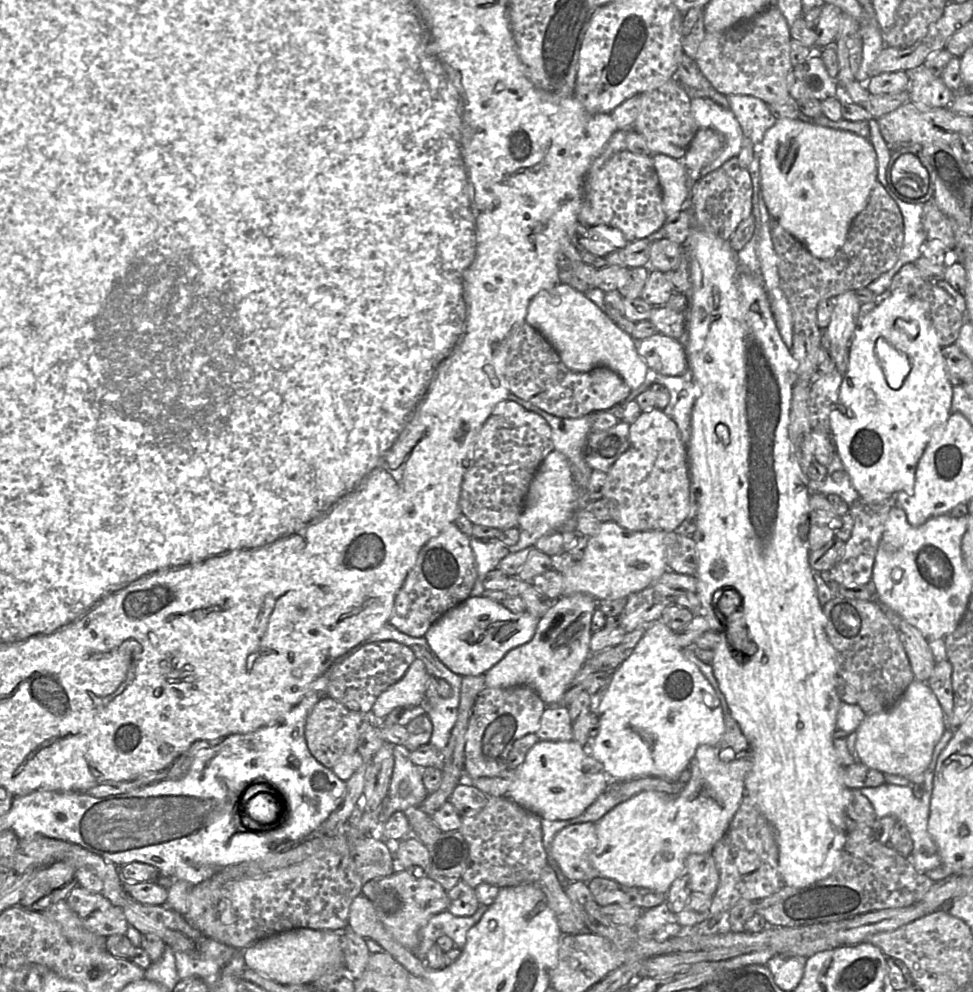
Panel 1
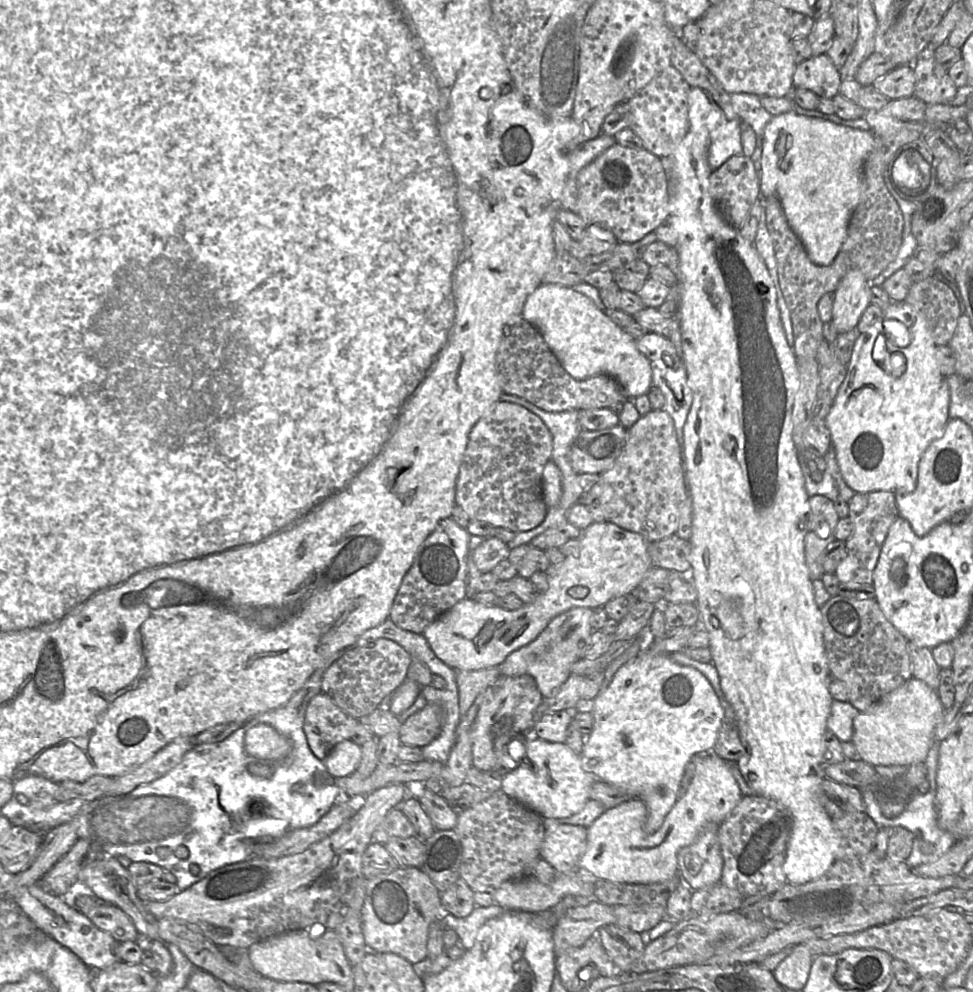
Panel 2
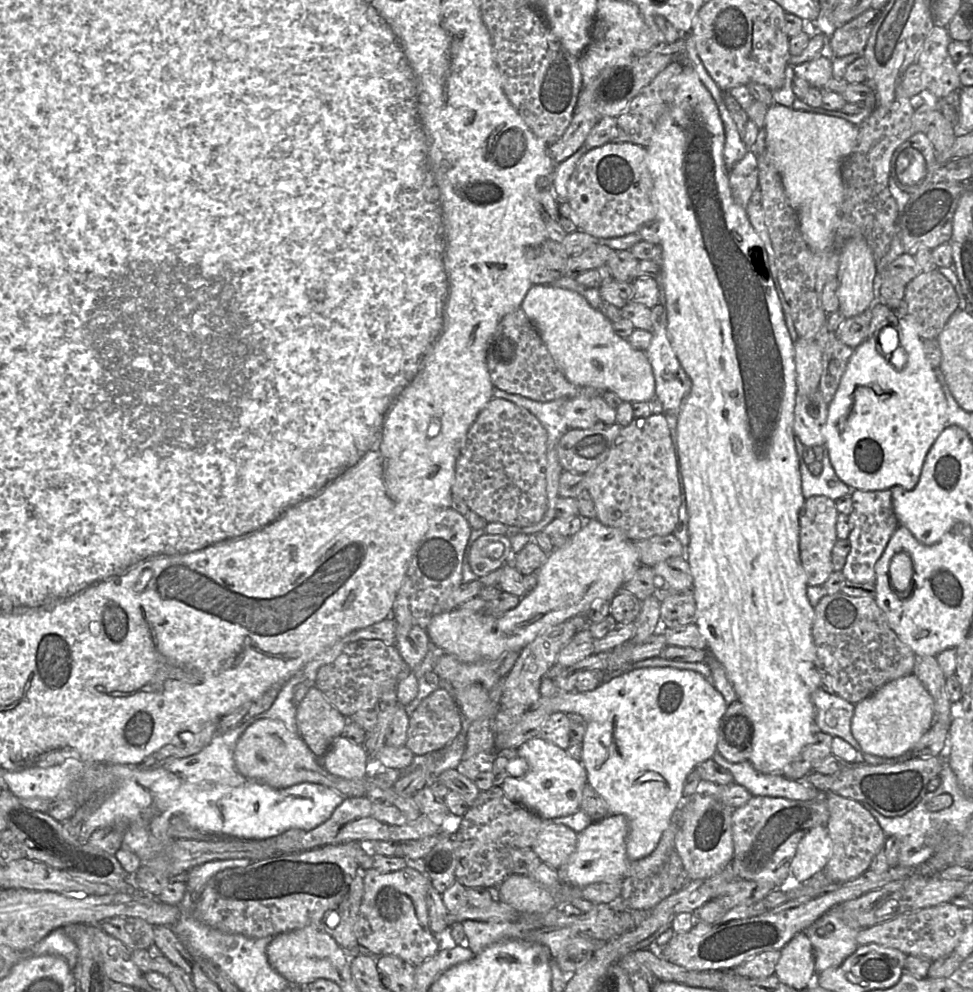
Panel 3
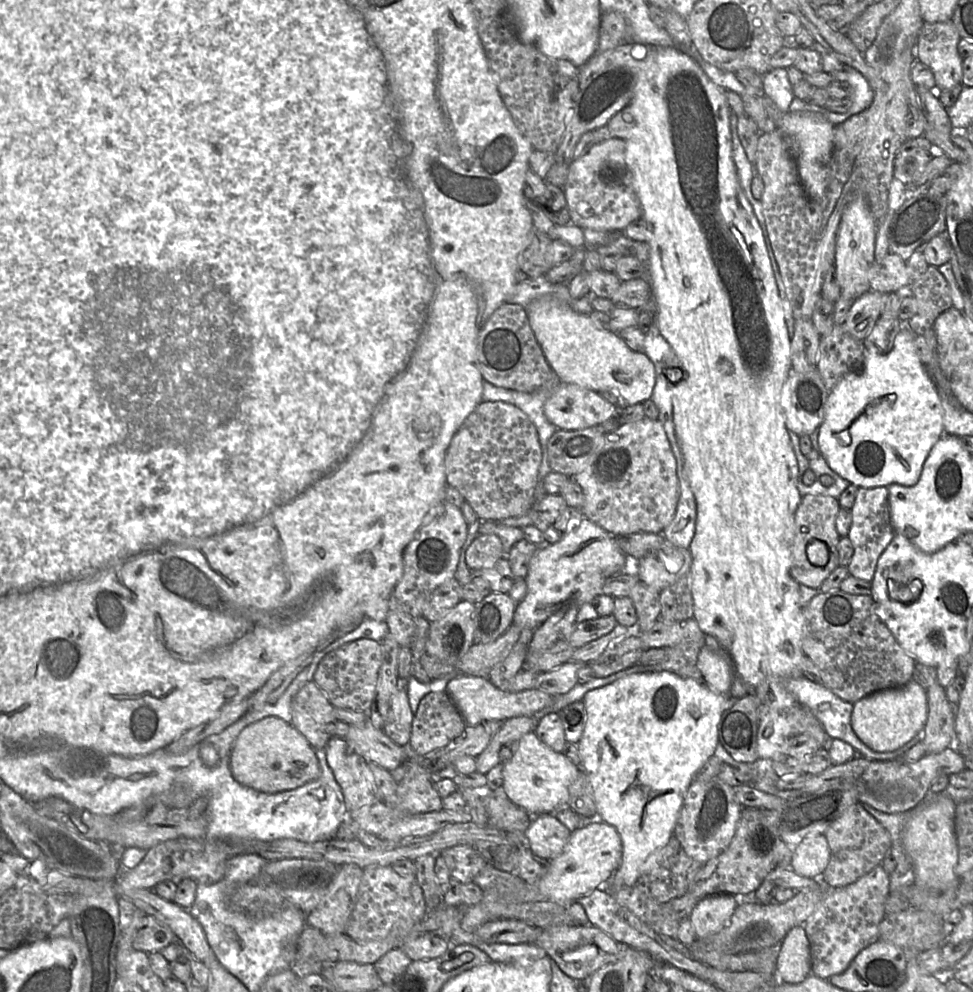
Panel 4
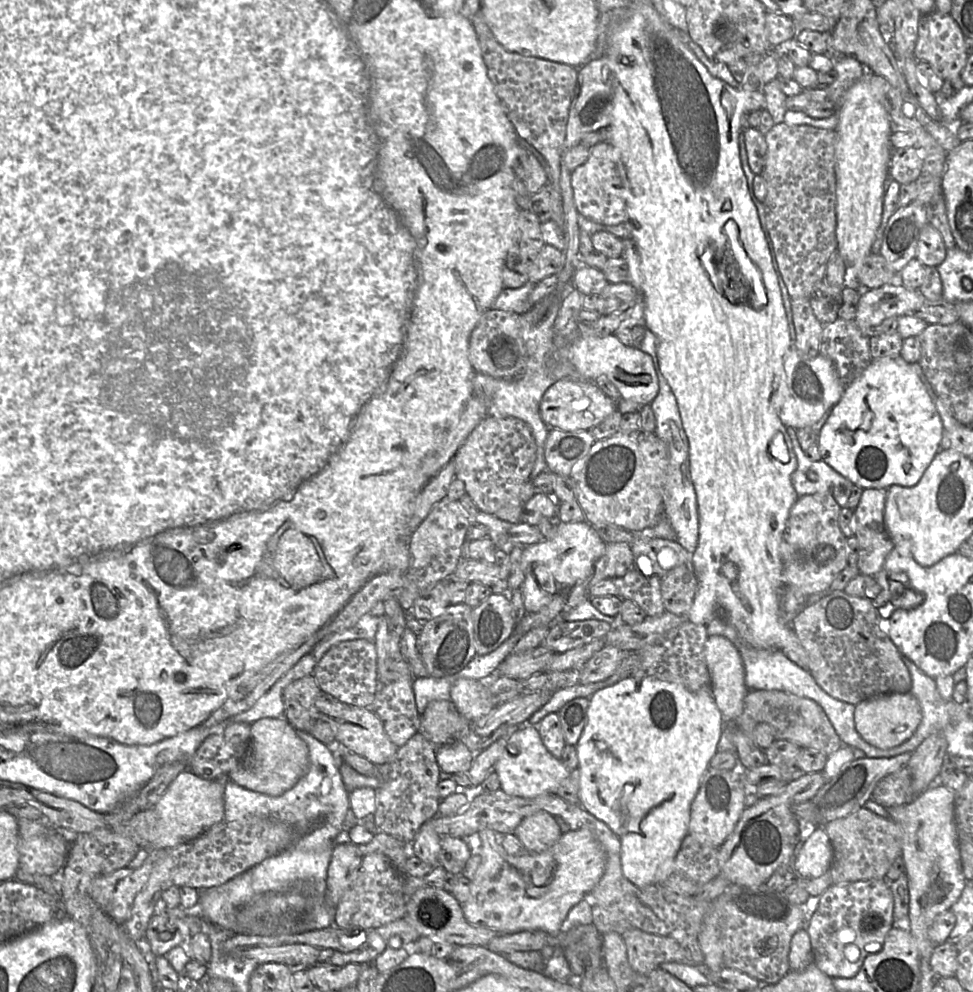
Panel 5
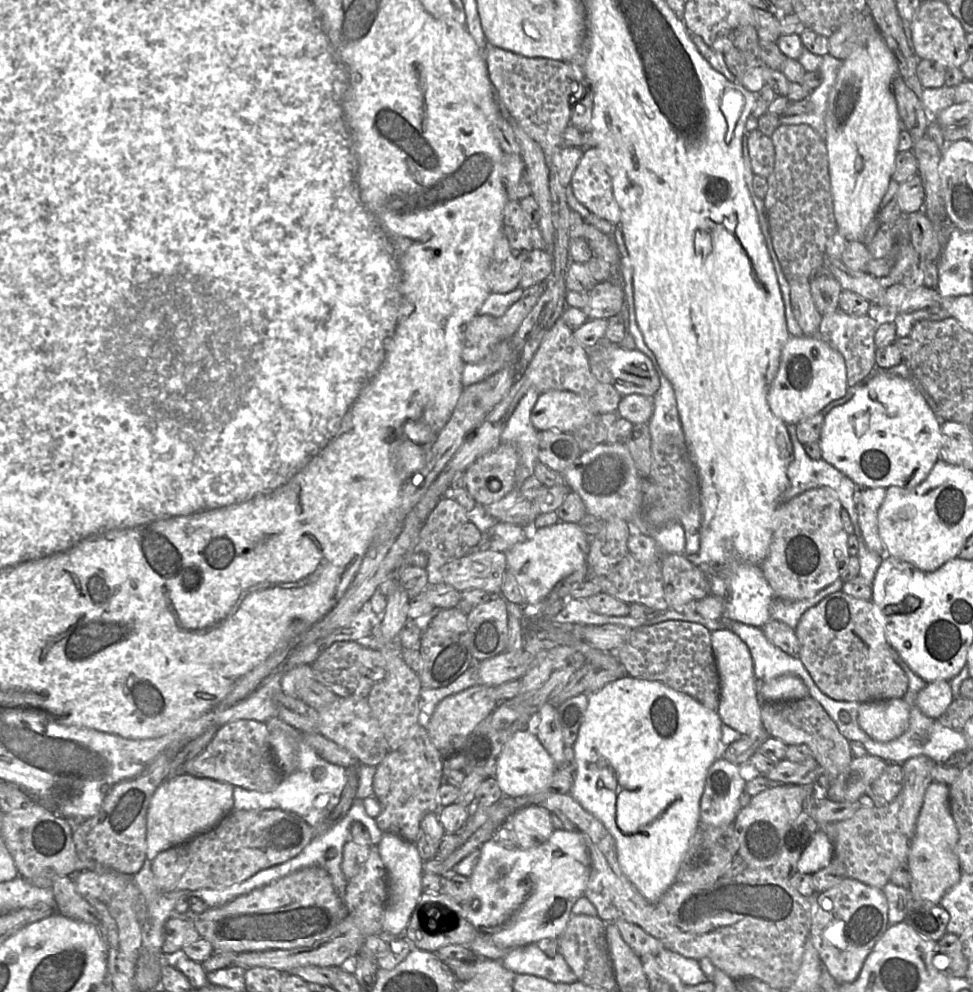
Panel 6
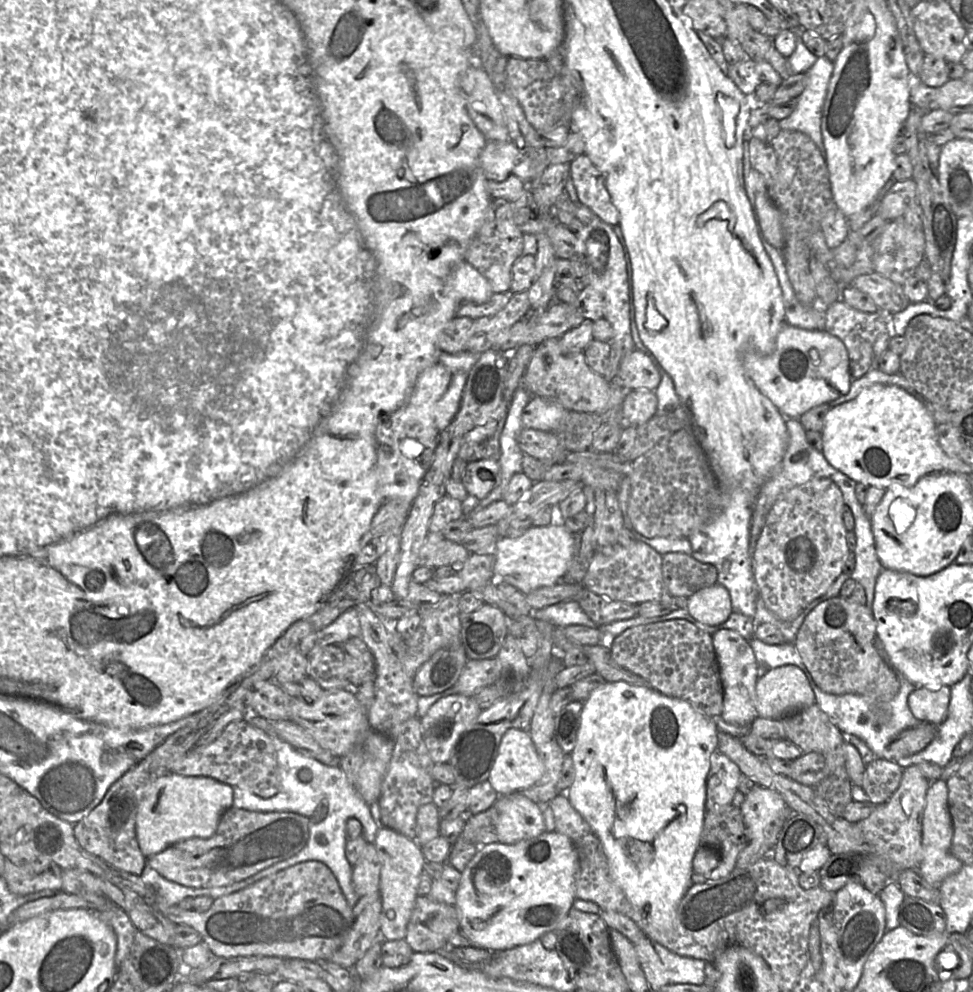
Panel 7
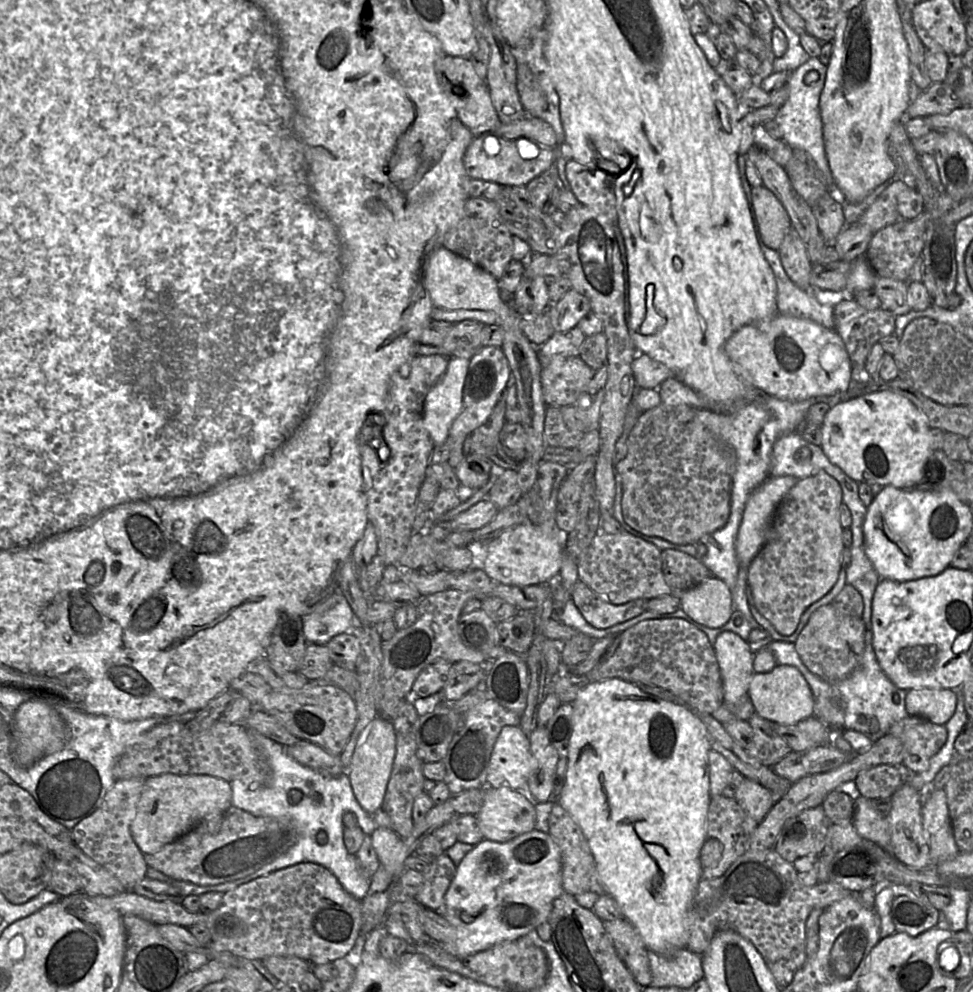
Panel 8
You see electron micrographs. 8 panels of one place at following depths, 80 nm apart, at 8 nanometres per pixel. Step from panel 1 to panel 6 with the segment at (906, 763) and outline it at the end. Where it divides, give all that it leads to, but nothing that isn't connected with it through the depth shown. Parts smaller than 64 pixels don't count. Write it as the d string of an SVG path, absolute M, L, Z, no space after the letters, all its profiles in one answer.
M903 698L863 702L858 709L858 724L878 742L892 741L908 728L910 707Z

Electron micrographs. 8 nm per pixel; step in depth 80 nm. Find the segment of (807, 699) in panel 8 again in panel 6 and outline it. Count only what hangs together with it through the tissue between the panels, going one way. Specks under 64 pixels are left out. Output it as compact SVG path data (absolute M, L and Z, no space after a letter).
M785 674L758 682L758 694L763 702L787 702L809 697L807 686L795 674Z

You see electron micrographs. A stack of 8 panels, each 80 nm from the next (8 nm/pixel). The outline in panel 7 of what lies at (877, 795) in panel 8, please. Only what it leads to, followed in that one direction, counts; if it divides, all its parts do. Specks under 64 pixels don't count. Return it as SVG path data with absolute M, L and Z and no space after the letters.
M872 758L866 764L862 789L876 805L887 802L900 785L903 768L897 762Z

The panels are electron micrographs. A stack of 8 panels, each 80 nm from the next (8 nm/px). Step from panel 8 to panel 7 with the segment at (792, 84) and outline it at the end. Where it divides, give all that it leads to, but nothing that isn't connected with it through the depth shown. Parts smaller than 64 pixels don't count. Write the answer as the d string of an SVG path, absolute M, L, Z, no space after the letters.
M826 56L818 57L814 65L805 72L805 88L795 99L794 111L779 120L781 130L799 131L809 136L825 160L821 118L833 67L834 61Z

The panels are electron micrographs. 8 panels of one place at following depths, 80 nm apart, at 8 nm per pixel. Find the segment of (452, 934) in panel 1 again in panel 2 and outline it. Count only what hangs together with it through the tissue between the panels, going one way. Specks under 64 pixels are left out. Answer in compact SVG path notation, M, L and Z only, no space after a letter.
M497 904L488 907L476 906L468 916L463 918L443 913L440 922L445 929L454 930L459 937L458 944L468 950L474 945L477 933L484 923L504 912L507 912L507 910Z

